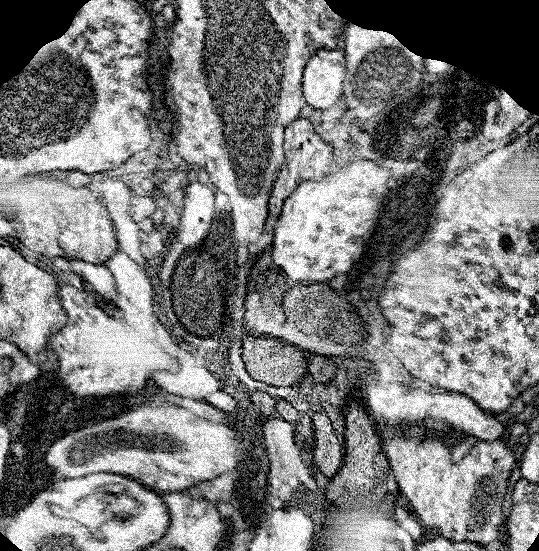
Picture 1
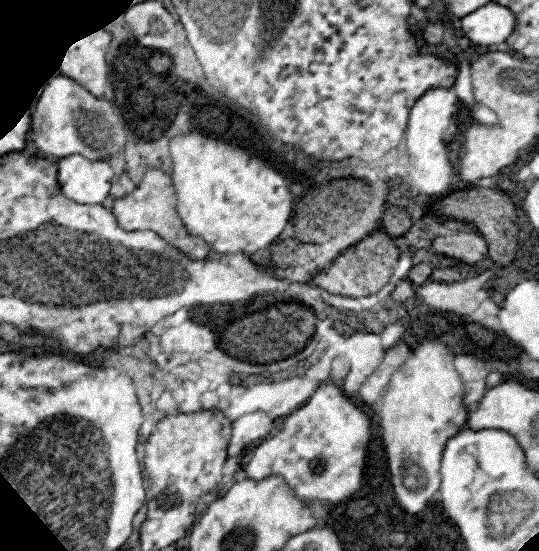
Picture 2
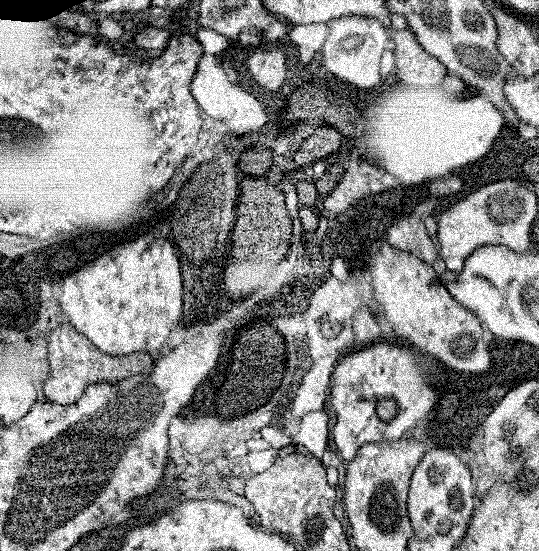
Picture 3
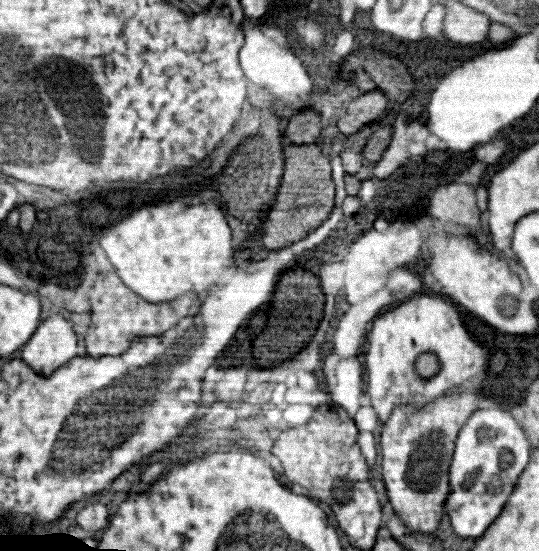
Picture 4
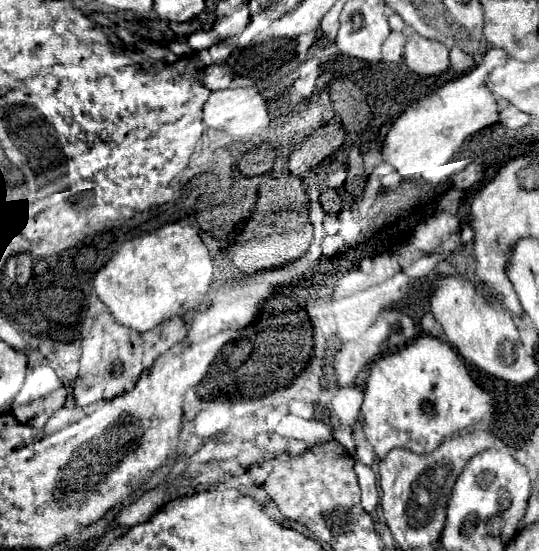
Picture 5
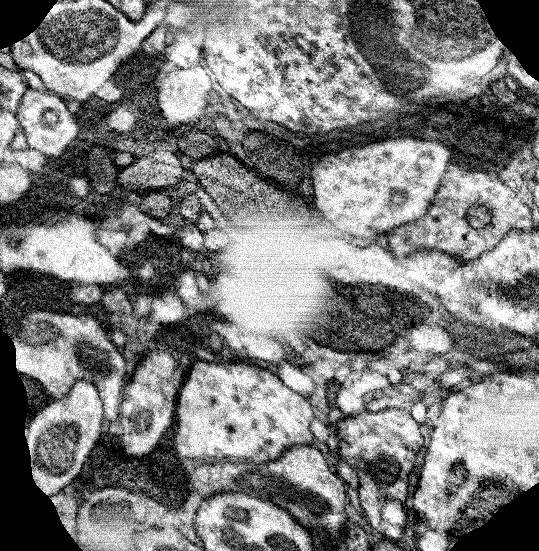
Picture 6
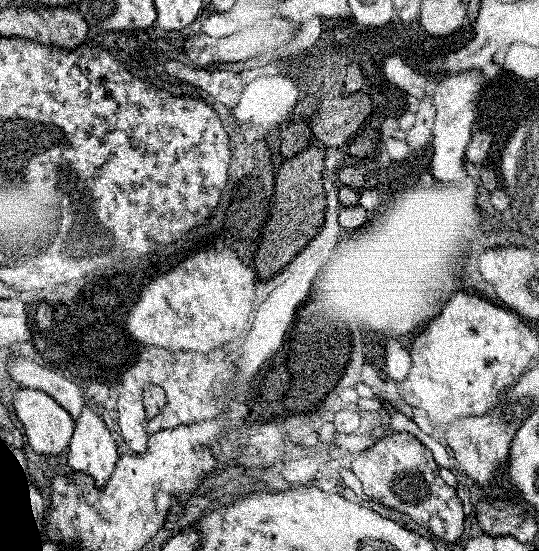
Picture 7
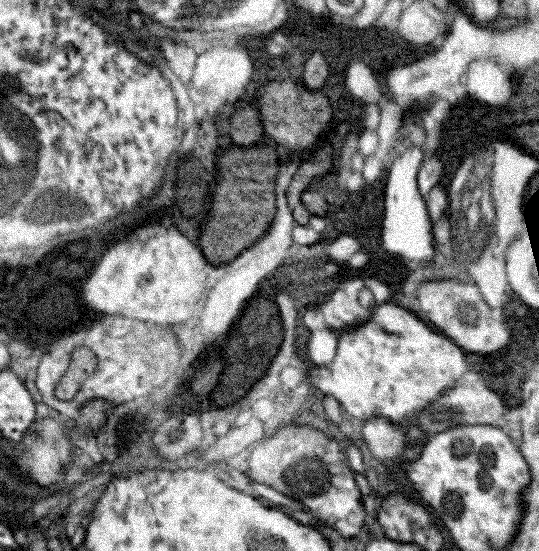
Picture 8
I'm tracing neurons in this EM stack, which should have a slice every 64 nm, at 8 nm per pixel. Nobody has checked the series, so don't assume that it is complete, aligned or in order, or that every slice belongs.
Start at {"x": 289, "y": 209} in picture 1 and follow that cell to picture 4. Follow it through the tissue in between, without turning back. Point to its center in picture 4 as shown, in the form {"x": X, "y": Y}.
{"x": 179, "y": 247}

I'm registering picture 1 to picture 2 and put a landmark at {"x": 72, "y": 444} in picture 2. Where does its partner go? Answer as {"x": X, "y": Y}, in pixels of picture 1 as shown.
{"x": 58, "y": 108}

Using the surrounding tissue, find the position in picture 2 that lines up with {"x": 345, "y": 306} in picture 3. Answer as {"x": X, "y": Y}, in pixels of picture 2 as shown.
{"x": 370, "y": 363}

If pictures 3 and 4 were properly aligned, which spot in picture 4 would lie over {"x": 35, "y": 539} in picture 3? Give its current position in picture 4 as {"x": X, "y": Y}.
{"x": 70, "y": 481}

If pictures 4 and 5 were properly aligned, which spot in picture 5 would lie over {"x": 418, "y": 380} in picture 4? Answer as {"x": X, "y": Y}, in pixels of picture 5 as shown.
{"x": 417, "y": 421}

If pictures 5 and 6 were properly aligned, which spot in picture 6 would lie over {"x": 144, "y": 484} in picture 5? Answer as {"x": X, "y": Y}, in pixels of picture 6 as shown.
{"x": 512, "y": 345}

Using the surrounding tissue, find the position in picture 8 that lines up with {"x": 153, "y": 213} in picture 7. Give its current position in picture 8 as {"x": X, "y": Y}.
{"x": 111, "y": 177}

